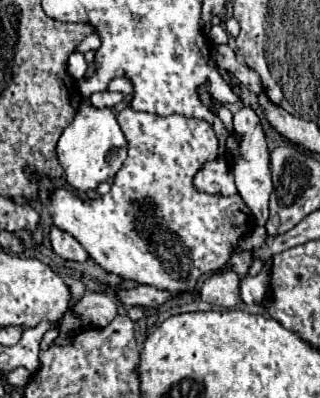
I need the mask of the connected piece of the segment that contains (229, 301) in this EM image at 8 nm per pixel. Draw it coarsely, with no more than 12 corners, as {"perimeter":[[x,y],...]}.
{"perimeter":[[214,273],[200,299],[226,309],[240,303],[236,273]]}

